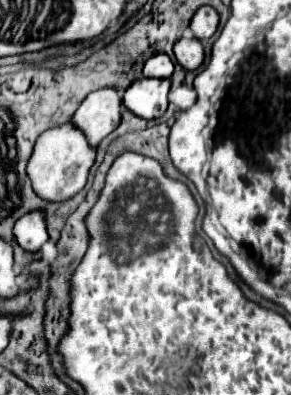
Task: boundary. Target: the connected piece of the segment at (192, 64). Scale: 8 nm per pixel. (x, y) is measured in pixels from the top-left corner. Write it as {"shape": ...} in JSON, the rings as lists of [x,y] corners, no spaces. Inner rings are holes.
{"shape":[[[180,38],[174,44],[174,56],[184,70],[196,70],[204,60],[202,42],[198,38]]]}

